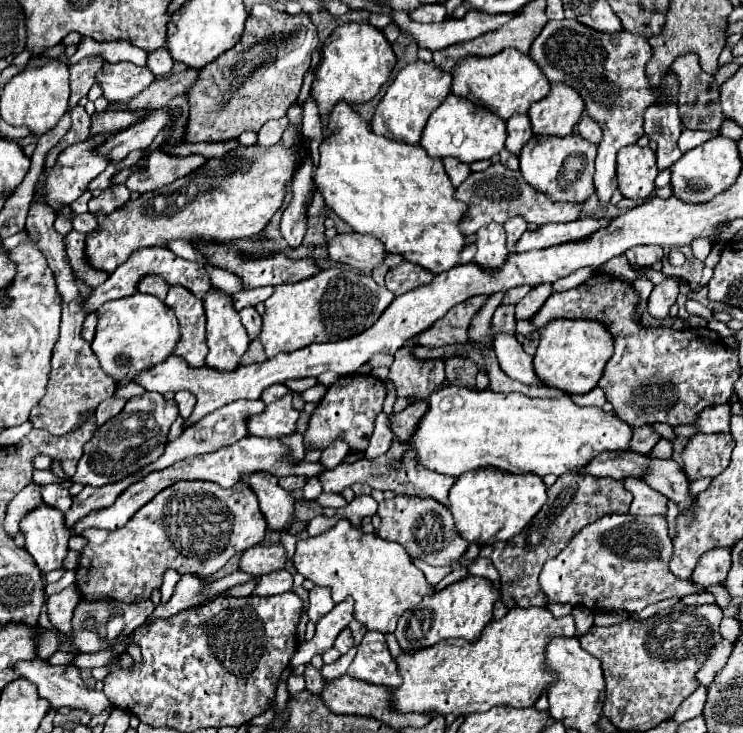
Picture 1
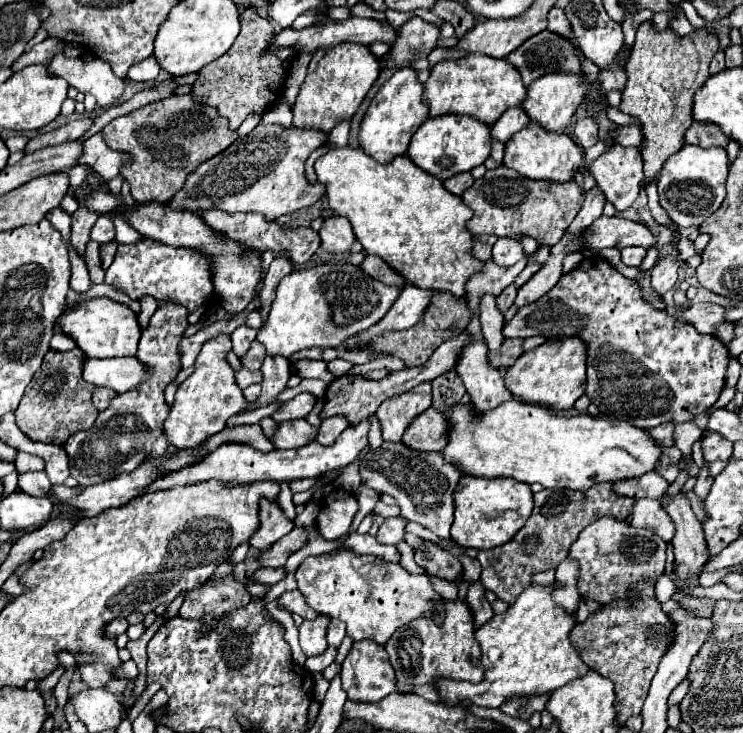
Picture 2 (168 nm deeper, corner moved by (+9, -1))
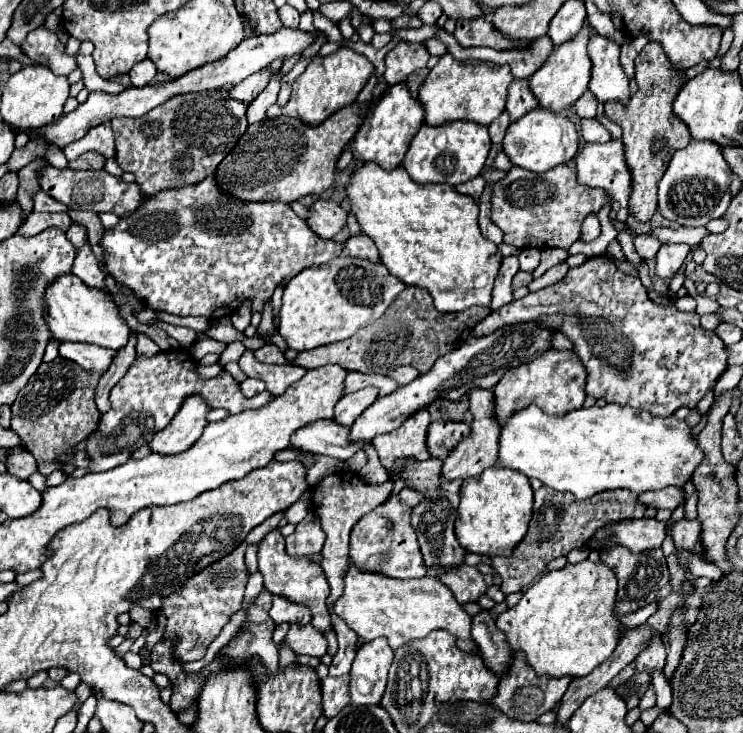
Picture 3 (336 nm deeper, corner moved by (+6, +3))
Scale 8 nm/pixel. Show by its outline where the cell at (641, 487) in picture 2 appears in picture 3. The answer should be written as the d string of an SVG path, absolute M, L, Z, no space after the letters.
M666 486L664 490L652 490L652 492L638 494L638 502L642 502L644 506L670 508L670 510L674 510L682 502L682 498L684 498L684 490L676 486Z

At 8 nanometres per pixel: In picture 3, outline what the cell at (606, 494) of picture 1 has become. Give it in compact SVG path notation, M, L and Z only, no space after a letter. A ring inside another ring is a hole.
M542 486L540 490L534 492L534 514L524 540L512 550L510 558L508 556L490 558L490 566L502 578L500 590L504 594L526 590L530 584L534 584L540 578L540 574L546 572L546 564L550 560L558 556L566 556L574 548L586 546L592 534L604 524L618 522L624 518L640 518L644 516L644 512L646 506L638 504L636 494L630 490L606 490L584 502L576 502L576 498L572 498L572 494L568 492L554 492ZM606 496L612 496L612 500Z

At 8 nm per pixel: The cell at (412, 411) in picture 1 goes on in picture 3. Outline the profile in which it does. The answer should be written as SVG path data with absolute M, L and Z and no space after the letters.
M430 422L428 426L428 452L436 458L446 458L448 452L470 434L466 422Z

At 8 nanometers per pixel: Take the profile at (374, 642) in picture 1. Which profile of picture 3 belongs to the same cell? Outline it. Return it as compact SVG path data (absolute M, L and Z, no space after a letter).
M386 638L364 642L358 648L350 670L350 704L354 706L380 704L392 656L394 652L388 646Z

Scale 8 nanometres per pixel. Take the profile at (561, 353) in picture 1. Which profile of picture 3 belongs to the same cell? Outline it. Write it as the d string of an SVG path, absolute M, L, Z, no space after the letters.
M546 350L544 356L534 358L532 362L518 366L516 370L508 370L508 374L502 376L502 380L494 386L494 398L496 398L496 416L500 424L504 420L528 404L536 404L544 408L546 414L566 414L568 410L582 408L582 402L586 398L586 368L576 356L574 350Z

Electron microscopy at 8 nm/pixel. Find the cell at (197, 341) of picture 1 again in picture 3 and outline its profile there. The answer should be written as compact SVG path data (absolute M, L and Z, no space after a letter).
M158 352L156 356L138 356L126 376L112 388L110 410L102 414L98 428L86 438L86 452L90 458L88 472L106 472L114 466L120 466L132 458L132 452L140 446L146 446L158 430L168 426L172 416L178 412L182 400L190 394L208 394L212 408L226 408L230 414L238 414L248 408L266 406L274 394L262 392L254 398L244 398L240 384L228 374L220 372L216 378L202 380L194 374L194 362L186 352Z

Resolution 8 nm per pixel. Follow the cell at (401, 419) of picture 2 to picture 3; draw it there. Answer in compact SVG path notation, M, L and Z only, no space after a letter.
M418 410L412 414L412 418L406 418L392 434L382 434L372 440L372 444L378 450L380 462L388 472L398 472L400 464L396 464L398 458L414 456L416 460L430 458L426 448L426 428L430 424L428 410Z

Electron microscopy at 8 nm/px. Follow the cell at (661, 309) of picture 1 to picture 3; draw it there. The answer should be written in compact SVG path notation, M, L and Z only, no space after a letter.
M688 244L662 246L656 254L656 276L658 278L672 278L676 274L676 270L682 266L688 252L690 252Z

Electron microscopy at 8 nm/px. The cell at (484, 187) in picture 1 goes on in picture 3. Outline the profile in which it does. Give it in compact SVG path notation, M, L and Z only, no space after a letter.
M512 166L502 180L498 180L492 188L492 210L490 218L492 222L504 232L506 244L516 248L570 248L578 236L580 236L580 224L582 220L598 212L606 200L606 192L600 188L588 188L578 182L576 172L572 166L556 166L544 174L534 174L524 168Z

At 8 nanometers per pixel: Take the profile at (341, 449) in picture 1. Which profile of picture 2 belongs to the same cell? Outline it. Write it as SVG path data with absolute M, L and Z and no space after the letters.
M337 414L337 416L331 416L331 418L325 418L323 424L319 426L319 436L317 436L317 442L319 444L325 444L325 446L331 446L337 436L349 426L349 422L345 420L345 416Z

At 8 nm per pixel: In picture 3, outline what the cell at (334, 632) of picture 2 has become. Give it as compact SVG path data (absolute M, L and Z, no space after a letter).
M274 528L272 532L268 532L260 540L260 544L258 544L258 568L264 576L264 586L268 592L286 596L292 602L308 606L312 612L312 626L320 632L332 630L332 620L330 620L330 612L326 606L330 586L328 586L328 580L324 578L322 568L318 564L310 562L308 558L290 558L284 550L284 536L282 536L280 528Z

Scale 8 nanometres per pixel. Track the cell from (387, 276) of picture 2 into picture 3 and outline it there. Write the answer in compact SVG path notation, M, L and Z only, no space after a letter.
M366 234L352 236L352 238L346 242L346 250L348 250L348 254L354 256L354 258L364 258L364 260L370 260L370 262L380 262L376 244L374 244Z

